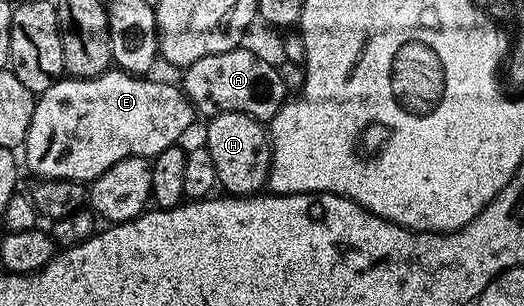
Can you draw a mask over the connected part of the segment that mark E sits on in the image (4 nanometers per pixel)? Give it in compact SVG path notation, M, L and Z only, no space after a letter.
M110 68L104 73L94 78L63 78L55 82L44 94L37 97L34 116L31 117L30 128L27 130L25 138L24 152L26 152L26 162L29 168L42 180L47 181L68 181L79 182L81 184L91 183L106 172L108 168L113 167L119 160L128 158L147 158L149 160L161 154L168 147L177 145L180 139L192 126L194 120L198 118L198 113L194 109L191 101L186 97L181 87L176 87L166 82L158 82L155 78L146 76L131 75L119 68Z

